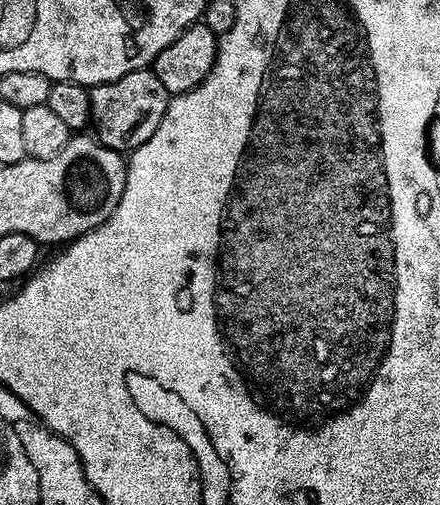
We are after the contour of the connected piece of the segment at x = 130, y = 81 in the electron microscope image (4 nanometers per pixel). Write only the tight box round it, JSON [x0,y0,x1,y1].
[90,69,169,153]

